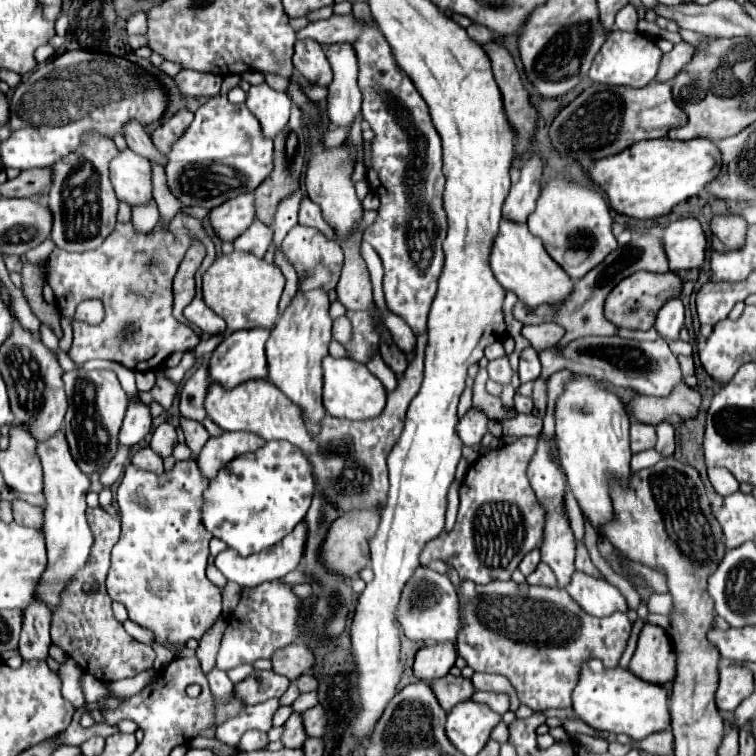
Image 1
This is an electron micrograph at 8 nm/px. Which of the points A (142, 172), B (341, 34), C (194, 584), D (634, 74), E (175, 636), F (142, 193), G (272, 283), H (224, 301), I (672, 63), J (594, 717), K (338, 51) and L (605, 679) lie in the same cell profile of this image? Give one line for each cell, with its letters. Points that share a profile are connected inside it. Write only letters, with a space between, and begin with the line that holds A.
A F
B
C E
D
G H
I
J L
K

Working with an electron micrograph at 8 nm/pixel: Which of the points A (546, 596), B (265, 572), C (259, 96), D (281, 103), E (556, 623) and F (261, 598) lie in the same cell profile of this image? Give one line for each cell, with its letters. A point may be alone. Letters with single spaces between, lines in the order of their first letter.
A E
B
C D
F

